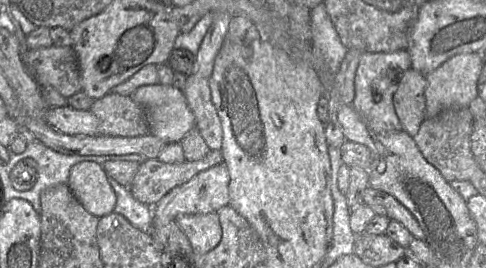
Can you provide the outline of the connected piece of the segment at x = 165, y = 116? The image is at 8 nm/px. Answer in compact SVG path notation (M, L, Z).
M171 85L140 86L130 96L145 109L149 133L166 144L180 142L195 127L185 95Z

